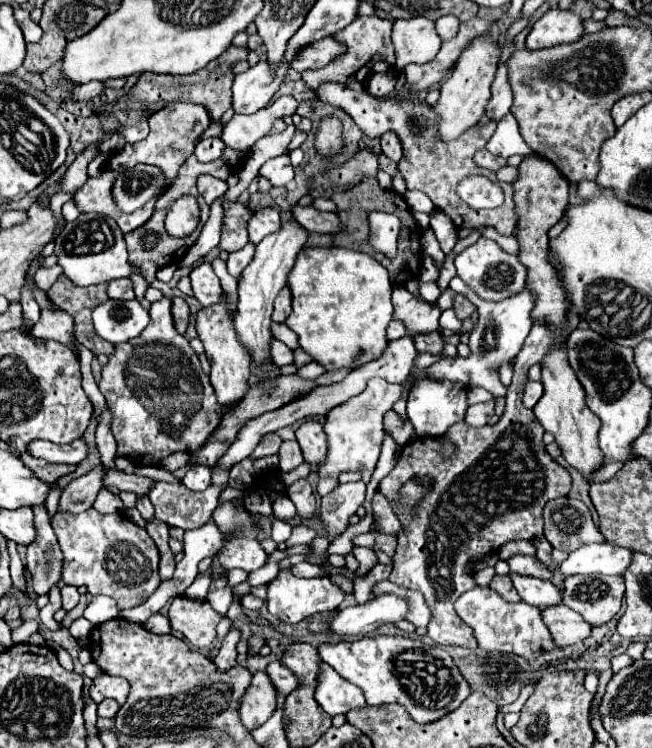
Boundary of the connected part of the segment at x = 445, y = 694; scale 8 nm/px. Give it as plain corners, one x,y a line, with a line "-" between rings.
376,635
350,643
320,643
318,653
344,679
364,691
368,705
400,703
418,723
430,723
444,717
470,695
470,685
458,671
452,657
442,651
442,647
422,643
420,639

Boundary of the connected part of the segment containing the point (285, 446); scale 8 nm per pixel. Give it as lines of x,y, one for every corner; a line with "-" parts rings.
284,441
284,443
280,445
278,457
280,457
280,469
282,469
282,471
290,471
290,469
298,467
300,463
304,463
302,451
300,451
300,447
298,447
296,441

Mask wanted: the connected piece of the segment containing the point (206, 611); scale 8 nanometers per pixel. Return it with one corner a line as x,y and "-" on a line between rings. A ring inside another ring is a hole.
176,597
168,611
170,625
174,631
180,631
194,647
210,647
216,639
216,625
222,621
222,615
216,613
208,601
196,601
188,597

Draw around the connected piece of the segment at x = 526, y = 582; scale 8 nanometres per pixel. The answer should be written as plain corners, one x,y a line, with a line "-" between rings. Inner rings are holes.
510,573
510,577
524,603
534,605
534,607
554,607
562,603
562,593
554,583
542,581
536,577
522,577
514,573

